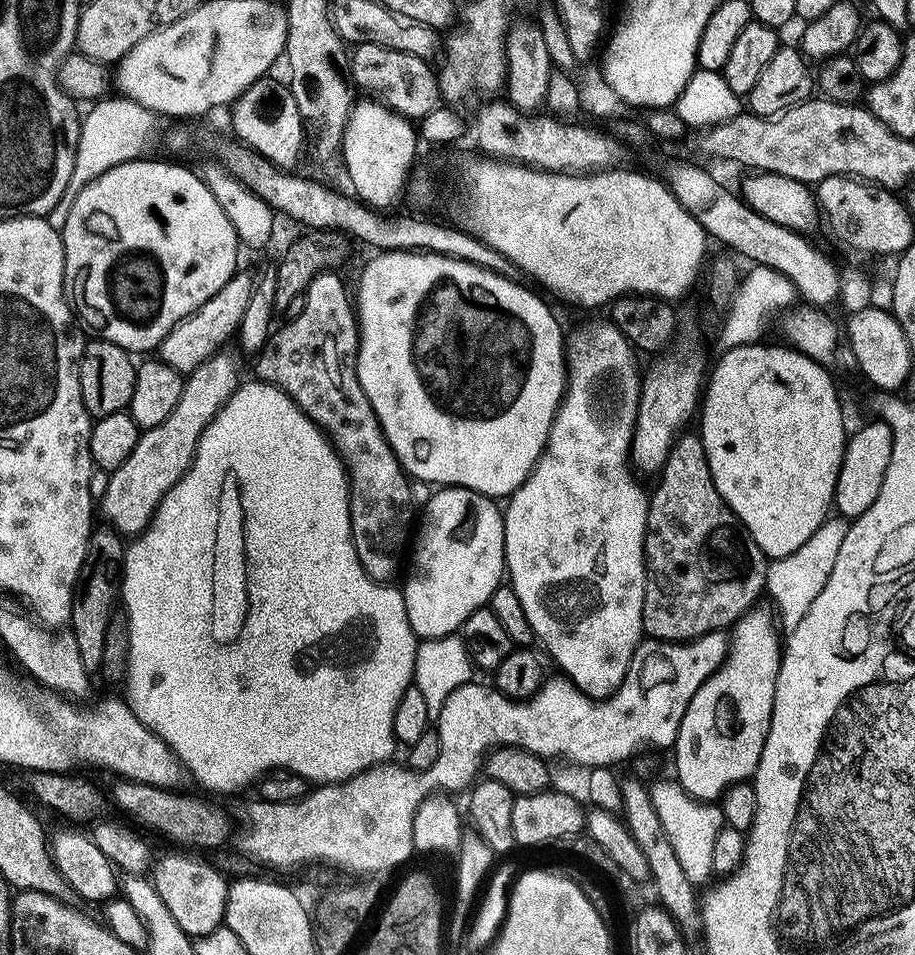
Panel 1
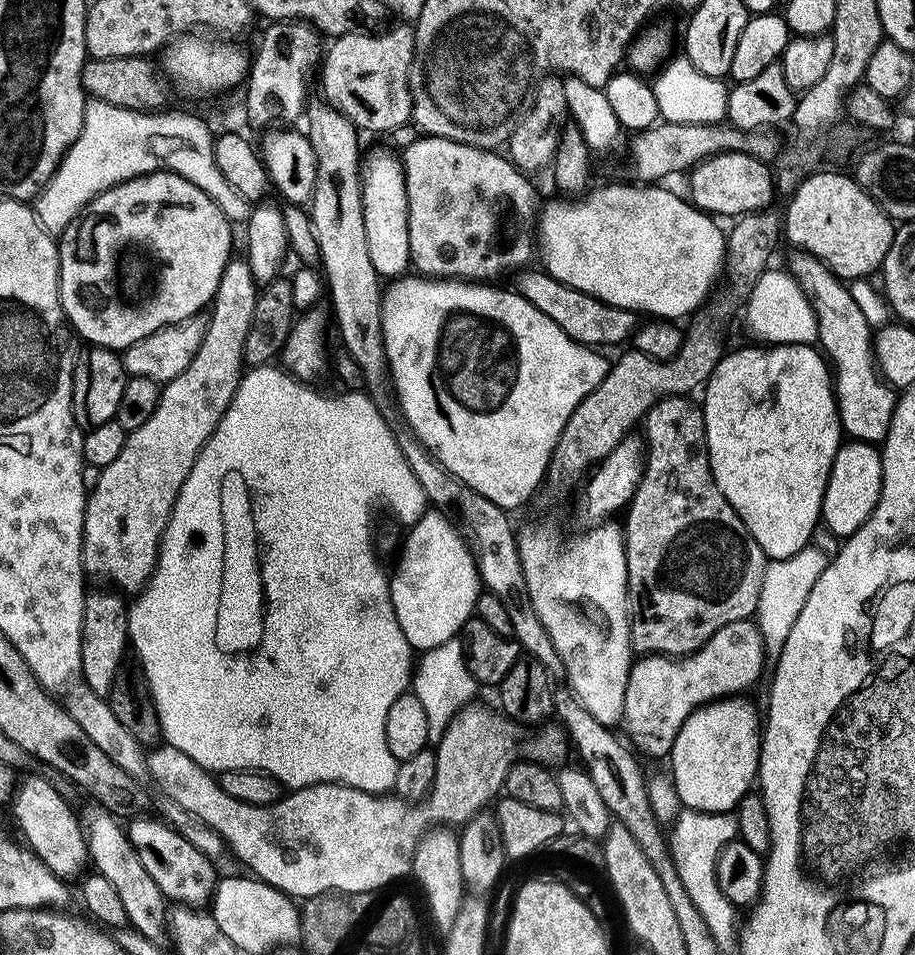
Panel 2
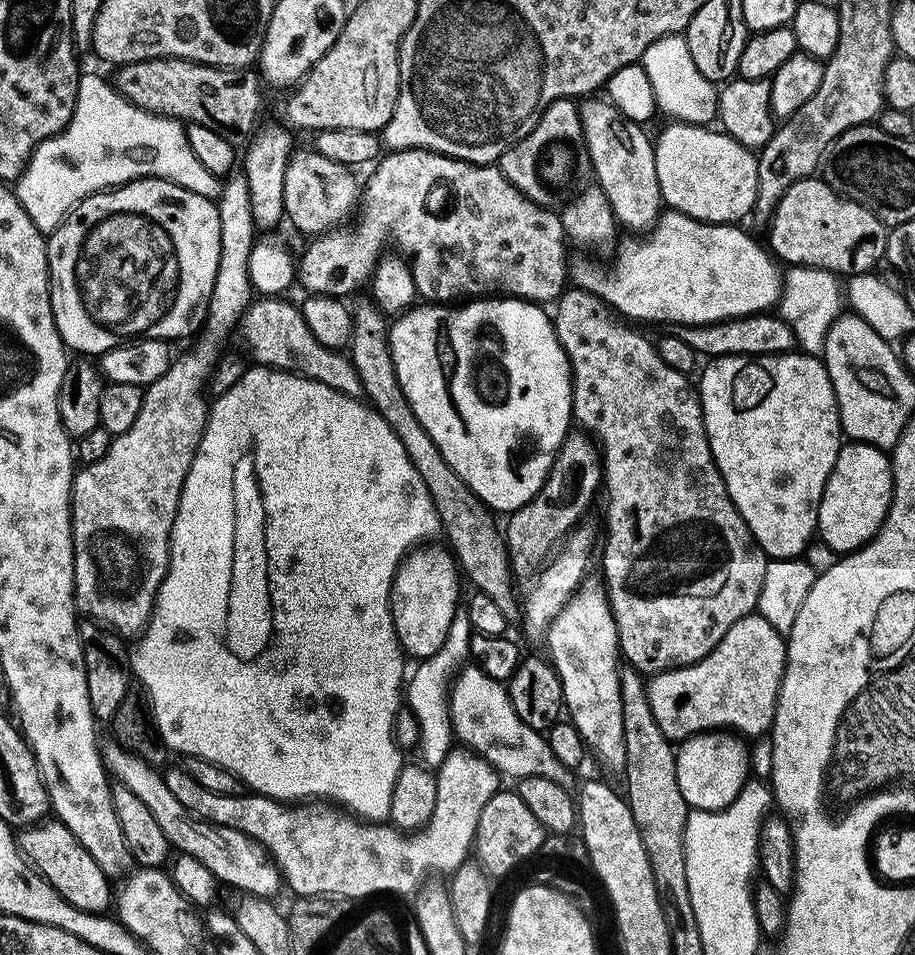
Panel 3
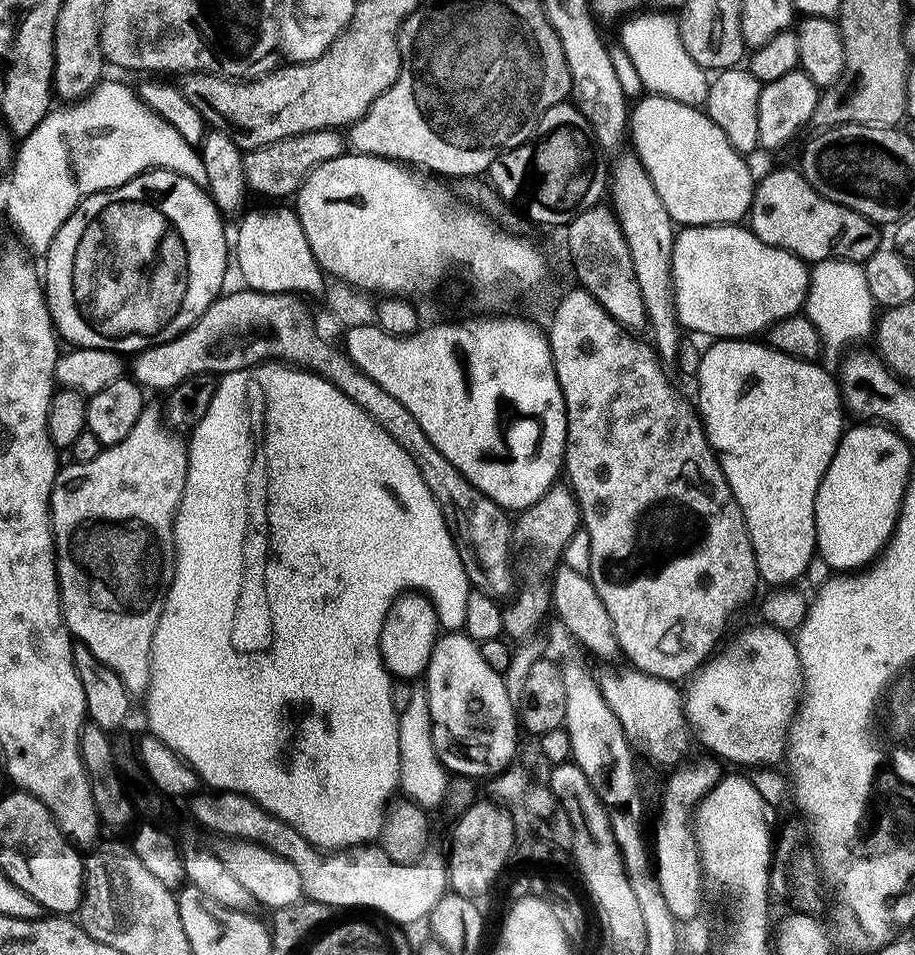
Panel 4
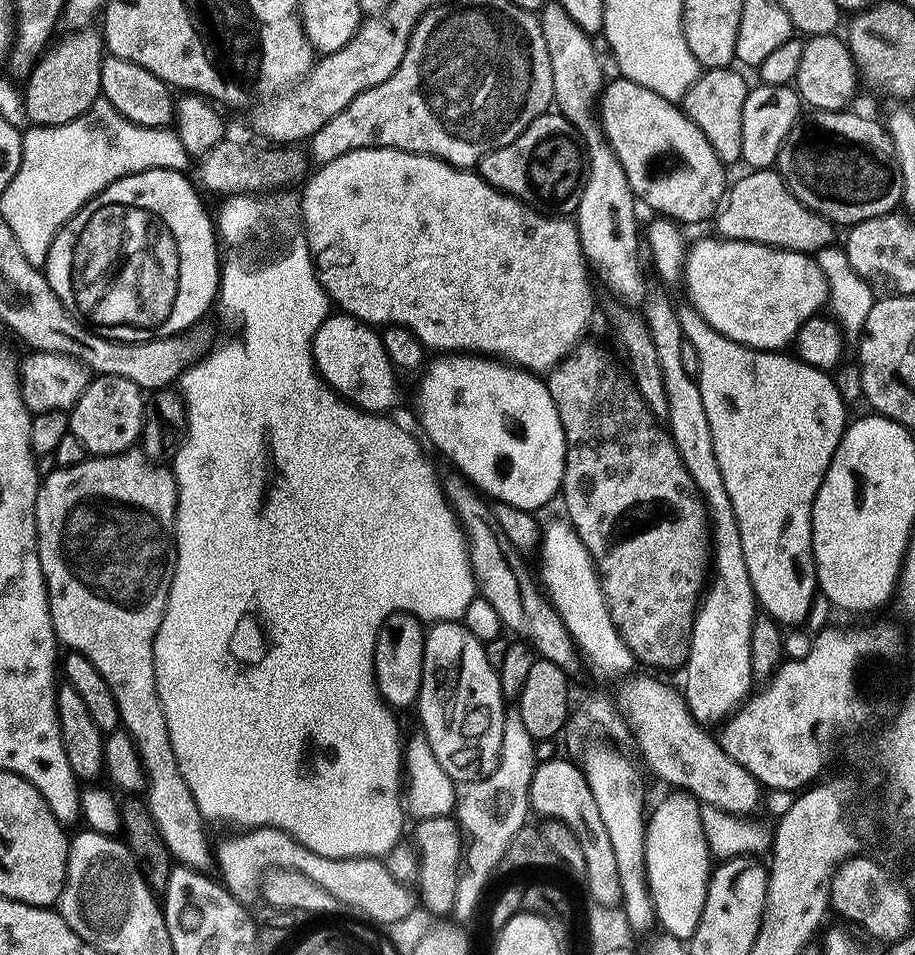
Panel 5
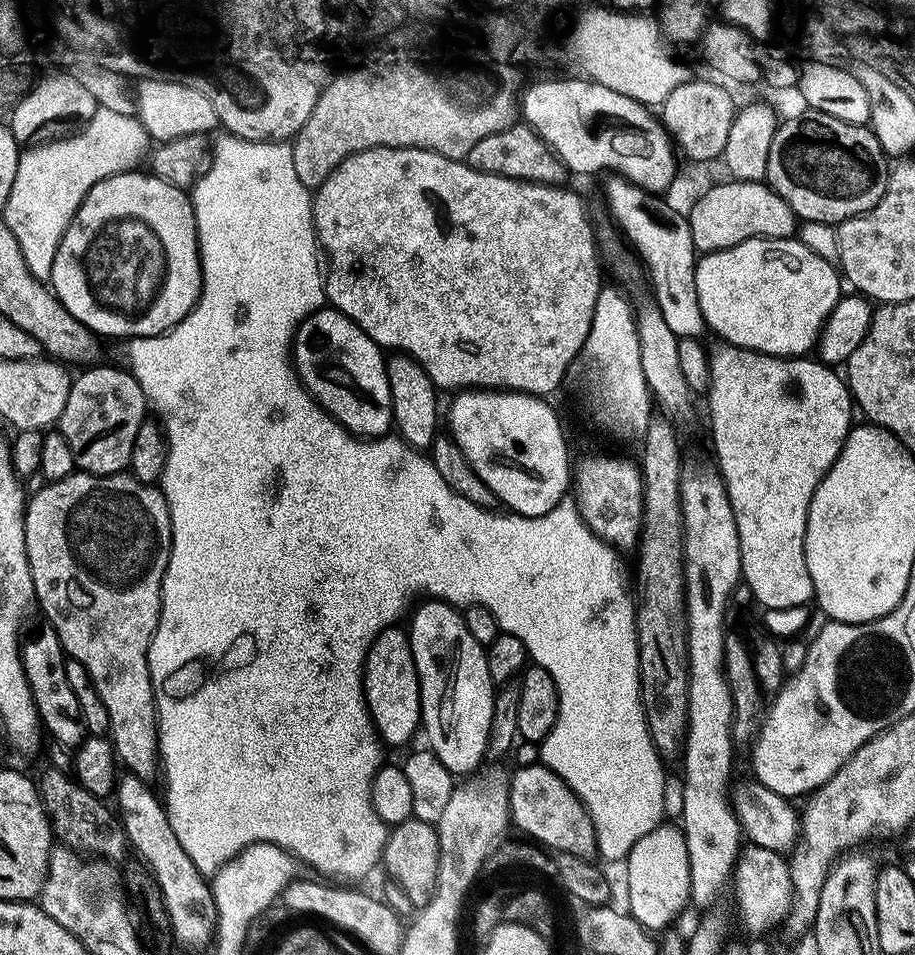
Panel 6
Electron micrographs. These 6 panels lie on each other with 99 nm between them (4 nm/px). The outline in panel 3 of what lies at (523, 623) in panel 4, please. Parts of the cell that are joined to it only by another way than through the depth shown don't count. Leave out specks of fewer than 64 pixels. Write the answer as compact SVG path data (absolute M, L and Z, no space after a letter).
M569 431L560 443L560 449L538 494L534 494L534 498L530 498L530 502L523 504L518 511L511 513L507 517L508 525L502 528L513 577L521 585L524 583L528 586L535 581L540 569L548 563L561 541L581 523L580 518L595 498L596 492L598 496L601 484L602 461L597 445L587 432Z

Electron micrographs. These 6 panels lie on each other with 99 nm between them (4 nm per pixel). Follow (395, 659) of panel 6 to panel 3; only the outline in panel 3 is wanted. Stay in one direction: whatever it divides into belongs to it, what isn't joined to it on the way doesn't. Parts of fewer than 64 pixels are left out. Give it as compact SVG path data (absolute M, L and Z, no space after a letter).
M424 547L413 548L400 561L392 579L390 597L392 625L400 647L409 657L416 656L415 658L435 654L446 642L447 632L461 603L461 577L458 575L458 565L451 551L443 547L442 549Z

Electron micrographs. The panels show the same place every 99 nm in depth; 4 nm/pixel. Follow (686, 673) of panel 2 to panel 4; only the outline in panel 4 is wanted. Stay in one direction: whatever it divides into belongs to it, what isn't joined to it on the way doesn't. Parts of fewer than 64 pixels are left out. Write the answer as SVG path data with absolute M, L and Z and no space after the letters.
M757 624L757 628L746 629L721 656L713 655L687 681L688 689L684 688L682 692L685 718L698 744L709 748L713 757L721 761L729 760L732 764L741 764L744 767L741 769L744 770L771 768L785 759L788 728L792 725L802 699L800 659L793 637L770 624Z

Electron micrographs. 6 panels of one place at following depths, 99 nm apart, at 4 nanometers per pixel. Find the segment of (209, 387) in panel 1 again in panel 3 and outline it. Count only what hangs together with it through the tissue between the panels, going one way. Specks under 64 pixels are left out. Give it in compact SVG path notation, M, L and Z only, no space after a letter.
M236 170L231 173L221 183L220 194L215 201L218 210L218 218L220 219L220 253L218 254L218 274L214 278L214 290L208 299L208 313L204 316L202 325L202 334L195 337L196 345L189 350L185 356L177 355L172 361L172 365L166 370L166 374L162 374L162 378L158 378L152 384L144 388L144 397L142 398L142 410L138 410L138 418L134 418L134 426L130 426L130 430L126 430L121 436L113 436L110 450L106 450L106 454L102 454L102 458L98 458L98 462L83 465L72 477L72 541L74 542L74 594L76 595L76 607L81 613L84 612L89 621L95 622L105 629L111 630L121 638L139 637L144 629L148 627L148 620L152 617L152 608L156 604L156 598L160 595L160 587L168 573L168 559L172 553L172 527L174 526L174 518L178 510L178 502L180 495L184 489L186 482L186 474L190 474L190 466L194 462L194 454L200 445L200 439L204 433L204 427L208 421L208 410L210 407L209 397L204 397L204 392L208 388L208 377L212 375L212 367L216 365L216 361L222 355L222 349L225 347L224 338L234 332L239 325L241 317L244 316L249 304L254 299L254 289L251 278L248 277L248 267L250 266L251 248L258 238L258 229L252 218L250 210L250 192L248 183L244 177L243 171Z

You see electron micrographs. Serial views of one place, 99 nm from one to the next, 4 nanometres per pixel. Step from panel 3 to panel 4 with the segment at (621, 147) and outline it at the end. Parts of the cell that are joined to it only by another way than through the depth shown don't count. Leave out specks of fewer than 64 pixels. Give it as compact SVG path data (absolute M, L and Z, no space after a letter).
M628 154L628 156L617 155L613 162L612 168L610 164L610 200L612 196L611 205L614 207L614 215L620 223L620 229L622 234L626 238L626 246L630 246L630 259L634 262L634 274L638 278L638 286L640 287L640 293L642 294L642 302L644 303L644 309L648 315L647 327L652 328L652 340L650 339L651 347L654 349L657 356L661 361L672 362L675 361L678 354L678 346L682 339L682 325L679 318L676 316L676 305L672 299L672 241L674 239L674 221L670 218L670 214L666 214L666 206L662 206L662 200L658 198L658 192L654 190L654 184L650 182L650 178L646 174L646 170L642 166L642 162L634 154Z

